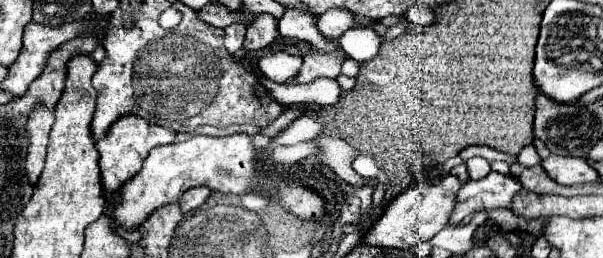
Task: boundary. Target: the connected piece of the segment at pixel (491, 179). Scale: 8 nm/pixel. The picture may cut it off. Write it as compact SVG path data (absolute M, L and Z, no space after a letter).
M492 171L480 181L468 181L460 187L458 205L450 217L450 223L460 223L466 215L484 209L510 209L514 197L524 189L524 185L512 177Z

